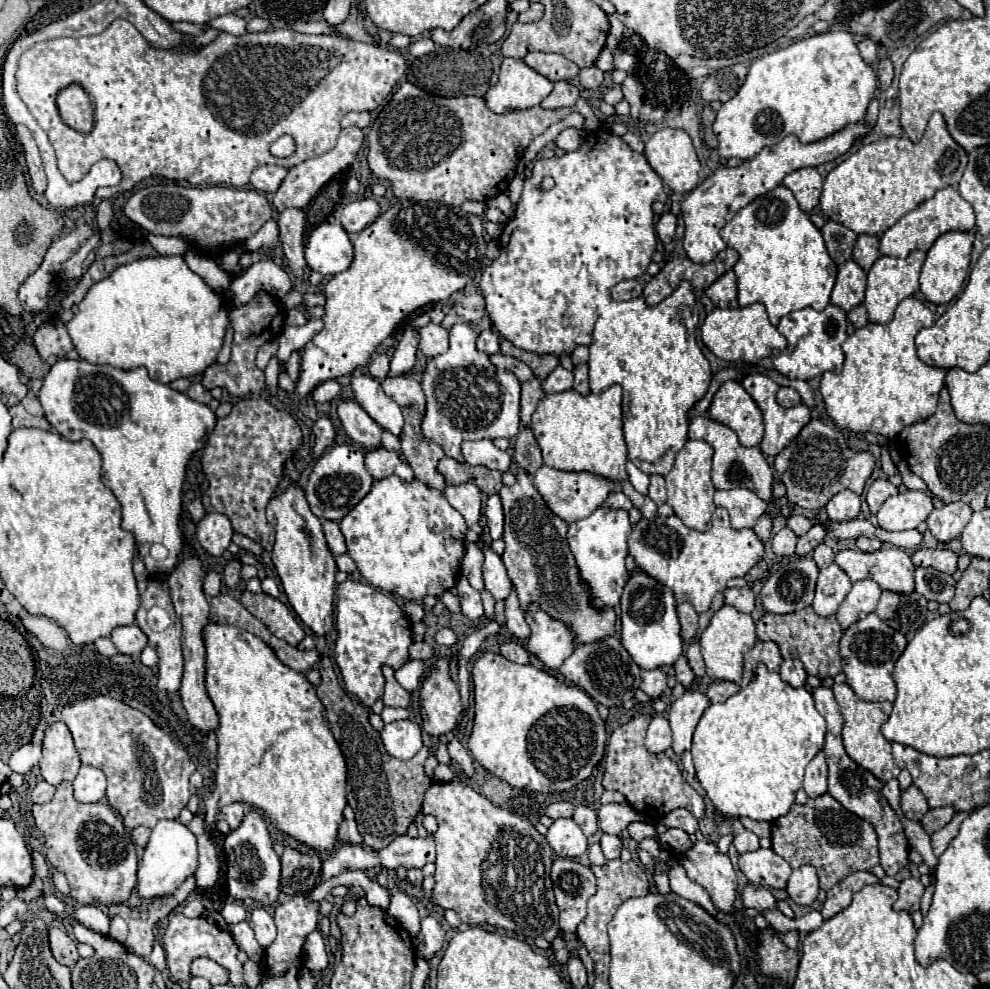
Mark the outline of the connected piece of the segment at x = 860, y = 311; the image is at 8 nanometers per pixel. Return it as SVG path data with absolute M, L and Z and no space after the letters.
M857 305L857 307L853 307L849 313L847 313L847 319L853 323L853 327L855 329L859 329L859 327L865 327L867 325L867 311L865 311L865 307L863 305Z

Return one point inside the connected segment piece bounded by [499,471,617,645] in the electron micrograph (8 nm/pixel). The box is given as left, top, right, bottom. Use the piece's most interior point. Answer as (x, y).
(540, 565)

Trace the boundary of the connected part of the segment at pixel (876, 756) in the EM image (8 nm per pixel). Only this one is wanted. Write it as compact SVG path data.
M847 683L843 685L833 685L833 693L835 693L835 701L841 707L843 719L845 719L845 727L843 727L843 745L847 755L861 765L863 769L871 771L881 783L887 783L895 777L899 777L899 767L895 765L895 759L891 755L891 743L881 735L881 725L889 719L893 705L891 703L869 703L869 701L861 701Z

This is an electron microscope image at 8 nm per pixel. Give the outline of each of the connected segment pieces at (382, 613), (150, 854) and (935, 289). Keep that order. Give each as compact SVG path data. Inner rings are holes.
M343 581L337 587L337 647L335 661L341 669L345 687L353 693L365 707L371 707L383 695L383 673L381 665L391 665L399 669L407 661L411 639L411 623L407 621L401 607L393 597L369 583L361 581Z
M161 819L149 837L139 871L137 871L137 891L139 897L163 897L171 895L189 875L197 869L197 841L195 835L177 819Z
M949 231L943 233L933 247L927 251L925 265L921 269L921 293L923 297L933 303L933 305L943 305L949 303L963 287L963 281L969 273L969 257L971 257L971 247L973 247L973 233L959 233L959 231Z

